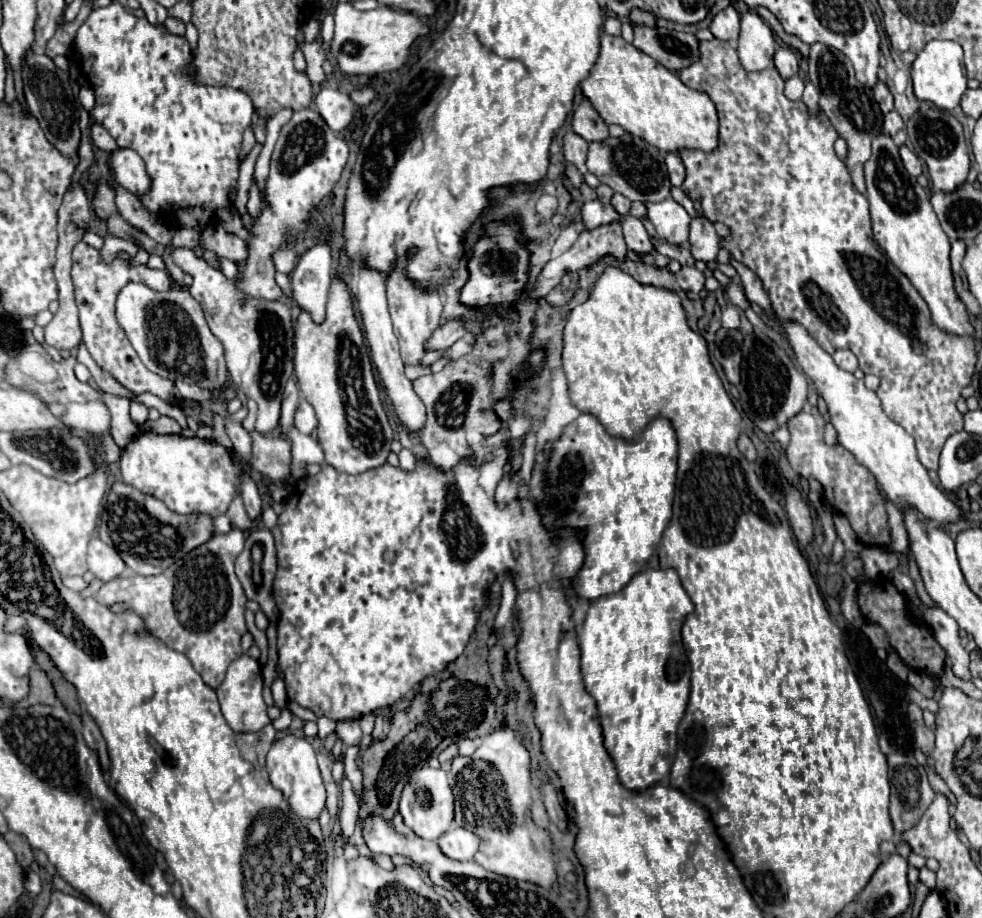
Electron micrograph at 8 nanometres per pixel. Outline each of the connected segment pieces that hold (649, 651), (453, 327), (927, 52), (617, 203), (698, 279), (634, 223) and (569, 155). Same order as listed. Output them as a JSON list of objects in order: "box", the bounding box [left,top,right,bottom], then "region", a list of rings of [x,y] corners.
[{"box":[578,568,694,792],"region":[[[670,568],[636,574],[622,592],[614,596],[600,596],[586,612],[578,638],[584,688],[596,700],[604,732],[604,748],[616,764],[618,780],[632,792],[644,792],[662,782],[668,776],[676,754],[676,728],[684,716],[690,696],[690,664],[682,646],[680,626],[684,616],[692,610],[694,606],[682,588],[678,574]]]},{"box":[426,318,466,350],"region":[[[462,318],[448,320],[442,328],[438,328],[438,330],[432,334],[432,338],[426,342],[426,348],[428,348],[428,350],[446,350],[446,348],[450,348],[456,340],[460,340],[464,334],[466,334],[466,330],[464,330],[464,320],[462,320]]]},{"box":[912,40,966,110],"region":[[[932,40],[916,56],[912,64],[914,94],[918,100],[928,100],[942,110],[954,110],[966,90],[966,74],[962,68],[962,46],[952,40]]]},{"box":[612,194,630,218],"region":[[[614,194],[614,198],[612,198],[612,206],[616,208],[616,212],[618,212],[622,218],[630,212],[630,200],[628,200],[626,196],[622,196],[622,194]]]},{"box":[676,266,704,292],"region":[[[682,266],[678,276],[676,276],[676,280],[678,280],[678,286],[682,290],[686,290],[686,292],[688,290],[700,292],[704,288],[704,274],[698,272],[694,266]]]},{"box":[622,216,654,254],"region":[[[626,216],[622,220],[622,230],[624,230],[624,238],[628,244],[628,250],[636,252],[636,254],[650,254],[654,250],[654,244],[646,232],[646,228],[642,226],[642,222],[634,216]]]},{"box":[564,132,588,166],"region":[[[566,132],[564,136],[564,158],[576,166],[582,166],[586,162],[588,142],[582,136],[576,136],[576,132]]]}]

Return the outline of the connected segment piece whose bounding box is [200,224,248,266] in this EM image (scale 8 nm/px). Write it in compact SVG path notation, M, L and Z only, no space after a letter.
M220 224L206 228L206 230L202 232L200 244L202 244L202 248L212 250L212 252L216 252L216 254L222 256L222 258L232 260L232 262L238 264L238 266L244 264L244 260L248 258L248 248L246 248L246 244L244 244L236 234L226 232Z

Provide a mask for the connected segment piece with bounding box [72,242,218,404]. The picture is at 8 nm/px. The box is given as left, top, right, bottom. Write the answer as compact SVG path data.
M80 242L74 246L72 258L74 258L72 280L76 286L76 304L80 308L80 326L84 332L84 344L86 344L90 356L96 360L96 364L102 370L110 372L124 388L132 390L134 394L150 392L168 404L178 404L182 400L196 400L196 402L218 400L208 390L202 390L198 386L186 386L182 382L172 382L168 378L160 378L160 376L152 374L142 364L142 360L138 358L136 350L130 344L128 336L124 334L124 330L116 322L116 306L114 304L116 304L116 296L118 296L120 288L124 288L124 284L128 284L128 282L144 282L154 292L166 292L172 288L172 280L166 274L166 270L150 270L146 264L126 266L118 258L114 258L112 264L102 264L98 250L88 246L86 242Z

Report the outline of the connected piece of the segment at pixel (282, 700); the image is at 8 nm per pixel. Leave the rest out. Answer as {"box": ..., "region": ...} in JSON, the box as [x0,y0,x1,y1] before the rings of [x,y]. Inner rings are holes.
{"box":[272,678,288,710],"region":[[[274,678],[274,682],[272,682],[272,696],[274,696],[274,704],[282,710],[286,706],[286,702],[288,702],[282,678]]]}

